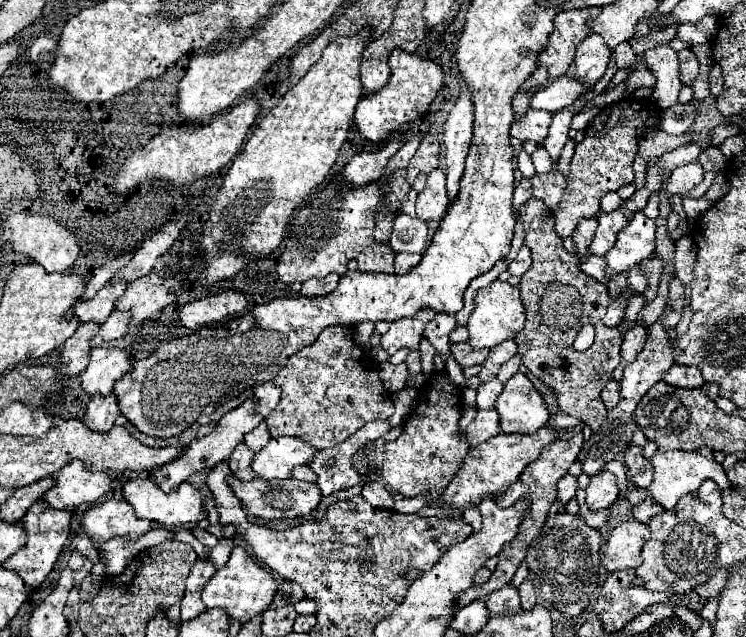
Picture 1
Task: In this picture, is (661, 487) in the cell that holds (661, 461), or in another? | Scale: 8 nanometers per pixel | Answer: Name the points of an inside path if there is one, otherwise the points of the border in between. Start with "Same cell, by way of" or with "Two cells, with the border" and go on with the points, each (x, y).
Same cell, by way of (667, 474)

